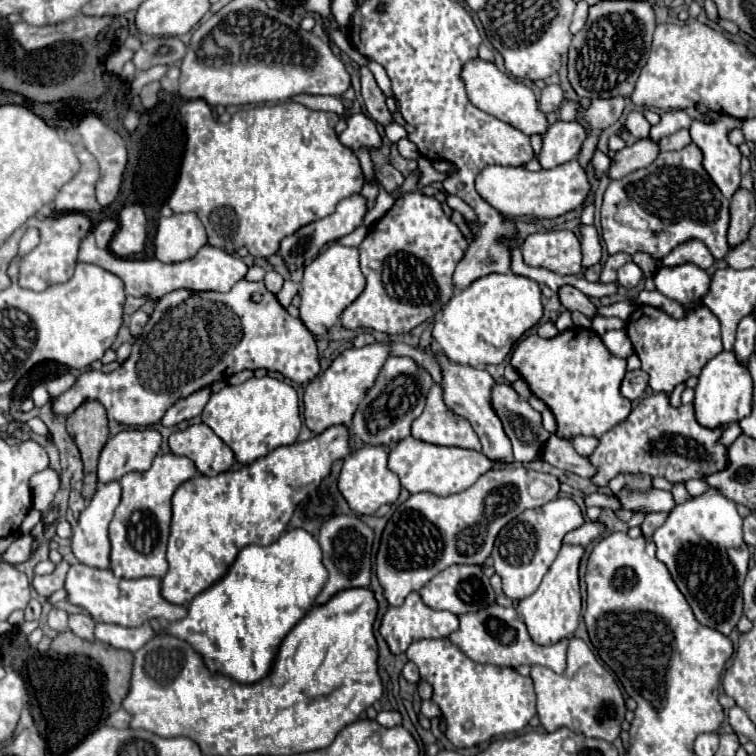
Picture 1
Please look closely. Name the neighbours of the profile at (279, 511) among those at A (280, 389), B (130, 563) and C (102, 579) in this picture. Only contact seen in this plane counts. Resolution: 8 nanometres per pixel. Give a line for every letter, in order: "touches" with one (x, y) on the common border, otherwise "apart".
A: touches (268, 453)
B: touches (170, 523)
C: touches (167, 599)

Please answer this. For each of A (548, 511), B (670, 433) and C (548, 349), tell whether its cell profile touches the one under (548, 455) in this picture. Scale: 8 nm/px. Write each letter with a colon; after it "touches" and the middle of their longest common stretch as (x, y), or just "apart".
A: apart
B: touches (593, 466)
C: touches (561, 437)

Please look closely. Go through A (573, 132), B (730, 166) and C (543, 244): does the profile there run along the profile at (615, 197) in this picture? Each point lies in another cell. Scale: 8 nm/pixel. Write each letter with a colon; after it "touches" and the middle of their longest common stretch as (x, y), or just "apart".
A: apart
B: touches (707, 173)
C: apart

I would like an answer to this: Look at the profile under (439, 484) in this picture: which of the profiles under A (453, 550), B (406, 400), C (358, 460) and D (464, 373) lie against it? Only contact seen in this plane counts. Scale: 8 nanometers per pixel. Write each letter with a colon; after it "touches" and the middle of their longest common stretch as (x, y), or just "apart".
A: touches (457, 491)
B: touches (403, 439)
C: touches (393, 471)
D: touches (489, 458)

